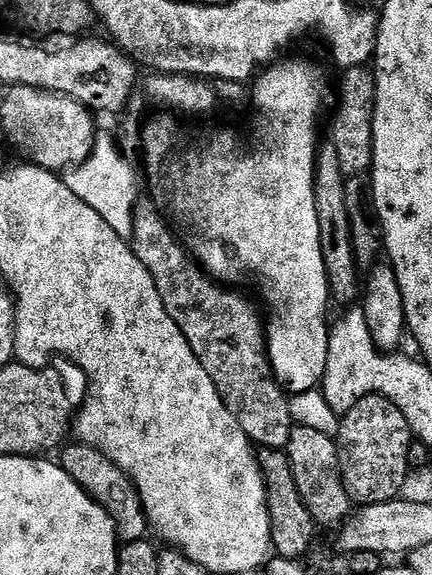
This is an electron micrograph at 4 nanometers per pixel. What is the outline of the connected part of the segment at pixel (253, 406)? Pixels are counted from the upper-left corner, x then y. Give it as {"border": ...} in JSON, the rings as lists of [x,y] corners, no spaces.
{"border":[[[166,227],[159,229],[158,236],[154,236],[150,231],[140,233],[138,231],[132,239],[132,250],[138,260],[150,270],[150,276],[154,278],[163,308],[170,314],[176,326],[181,329],[188,345],[194,350],[194,355],[198,358],[203,372],[208,376],[209,382],[217,387],[221,398],[232,408],[238,423],[241,424],[252,444],[262,449],[285,448],[289,441],[292,420],[290,421],[290,411],[286,408],[285,401],[282,400],[283,392],[272,378],[272,371],[268,366],[263,316],[258,316],[257,309],[244,296],[237,295],[237,293],[242,293],[227,289],[203,271],[201,266],[188,254],[187,248],[172,234],[171,228]]]}

